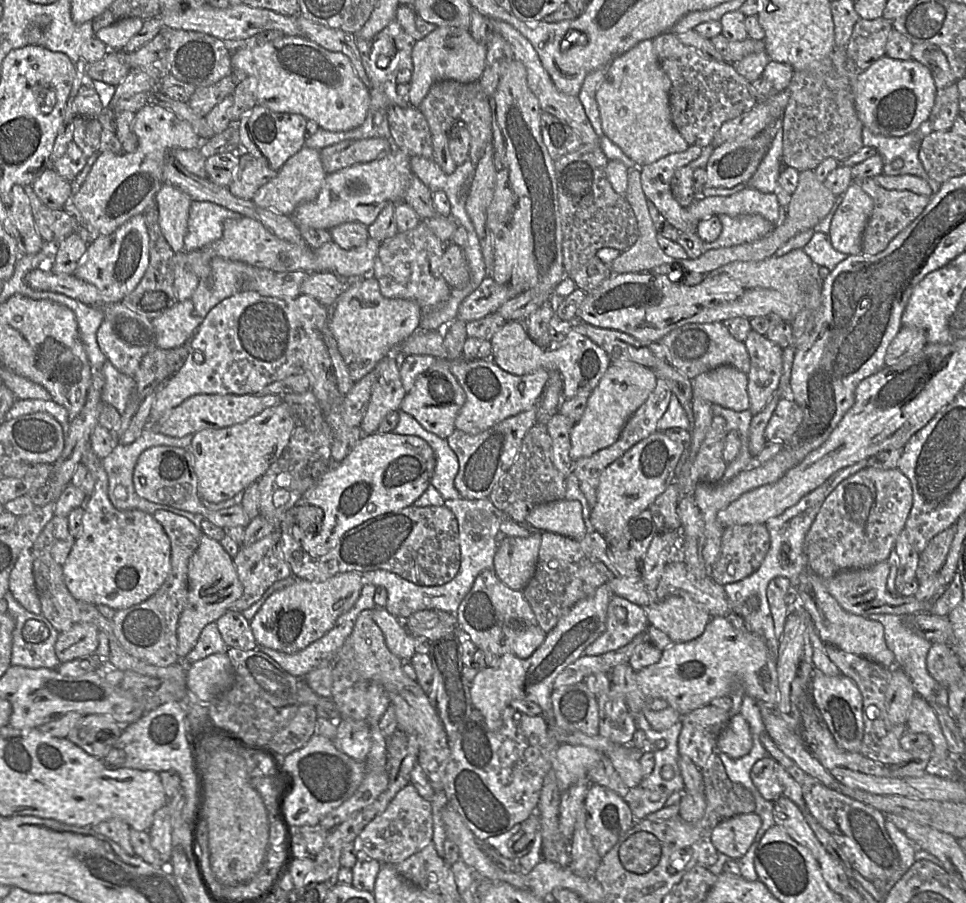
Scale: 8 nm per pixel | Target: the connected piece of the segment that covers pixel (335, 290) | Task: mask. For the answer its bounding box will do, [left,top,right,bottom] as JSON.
[300,272,344,309]

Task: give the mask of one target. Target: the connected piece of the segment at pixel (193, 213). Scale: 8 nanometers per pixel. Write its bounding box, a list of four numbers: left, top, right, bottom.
[183,201,241,251]

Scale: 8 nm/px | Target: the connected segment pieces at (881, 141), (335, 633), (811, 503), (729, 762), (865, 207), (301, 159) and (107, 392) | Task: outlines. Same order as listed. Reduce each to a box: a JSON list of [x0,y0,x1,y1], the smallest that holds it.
[[863,122,929,180],[261,584,375,678],[722,459,868,653],[717,737,769,791],[828,182,872,256],[252,146,327,215],[101,361,134,414]]

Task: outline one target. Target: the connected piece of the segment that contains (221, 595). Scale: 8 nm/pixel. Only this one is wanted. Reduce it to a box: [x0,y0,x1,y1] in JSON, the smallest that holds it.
[177,534,243,658]

